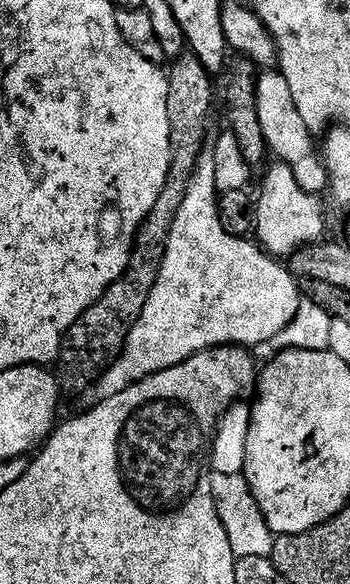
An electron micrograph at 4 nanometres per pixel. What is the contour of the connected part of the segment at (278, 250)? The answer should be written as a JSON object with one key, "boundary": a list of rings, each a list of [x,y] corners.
{"boundary":[[[282,162],[272,163],[263,180],[263,193],[255,204],[255,232],[260,245],[272,257],[287,258],[304,246],[318,244],[323,236],[323,208],[318,195],[306,192]]]}

